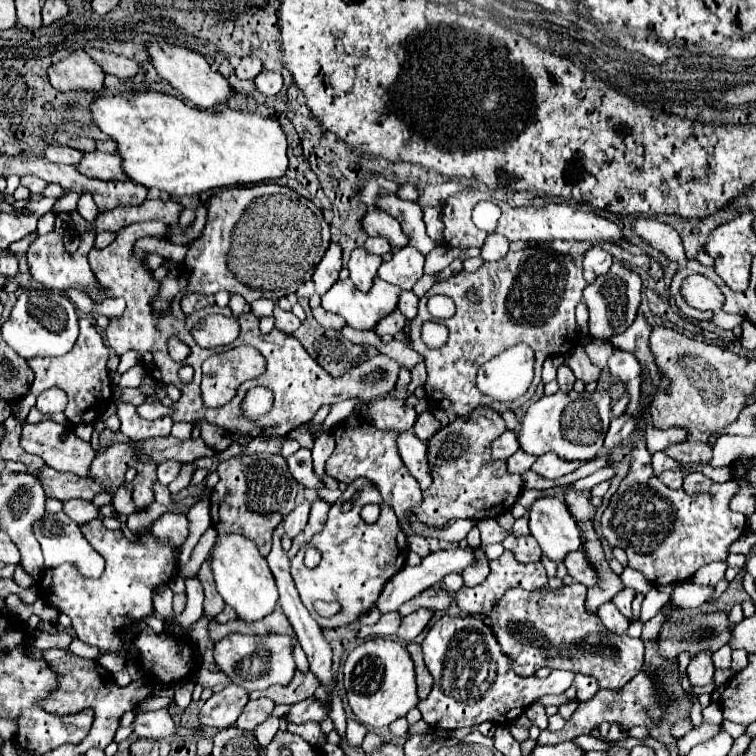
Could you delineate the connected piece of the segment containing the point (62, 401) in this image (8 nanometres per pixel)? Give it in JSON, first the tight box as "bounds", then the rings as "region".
{"bounds":[37,388,67,414],"region":[[[49,388],[43,390],[37,396],[37,410],[43,414],[57,414],[67,408],[67,394],[61,388]]]}

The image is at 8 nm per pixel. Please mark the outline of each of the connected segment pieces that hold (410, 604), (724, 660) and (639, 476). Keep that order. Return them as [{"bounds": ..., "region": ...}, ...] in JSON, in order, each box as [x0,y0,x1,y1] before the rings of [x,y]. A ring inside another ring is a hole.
[{"bounds":[399,588,451,618],"region":[[[427,588],[421,594],[413,596],[411,600],[407,600],[401,608],[399,608],[399,616],[405,618],[411,612],[419,610],[419,608],[429,608],[429,610],[447,610],[451,604],[451,594],[447,594],[445,590],[439,588]]]},{"bounds":[715,646,731,668],"region":[[[723,646],[721,650],[715,652],[715,666],[719,666],[719,668],[729,668],[731,666],[731,648]]]},{"bounds":[601,422,747,584],"region":[[[639,422],[633,434],[635,440],[629,446],[631,450],[629,472],[621,480],[617,492],[611,496],[607,504],[607,510],[601,516],[601,532],[607,538],[609,546],[623,548],[627,552],[629,566],[643,572],[643,576],[651,584],[685,582],[693,578],[697,568],[711,562],[725,562],[729,556],[729,546],[735,540],[739,540],[747,530],[747,518],[729,508],[729,500],[737,492],[737,484],[731,480],[725,484],[713,484],[709,492],[697,496],[689,496],[683,488],[673,490],[665,486],[651,468],[651,452],[647,450],[647,440],[645,440],[645,422]]]}]

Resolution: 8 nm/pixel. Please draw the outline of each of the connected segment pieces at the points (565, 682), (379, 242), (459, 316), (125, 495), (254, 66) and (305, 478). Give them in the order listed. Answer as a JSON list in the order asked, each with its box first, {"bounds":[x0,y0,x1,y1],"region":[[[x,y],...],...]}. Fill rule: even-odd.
[{"bounds":[417,616,573,730],"region":[[[443,616],[427,632],[423,644],[425,666],[435,684],[431,694],[417,704],[423,720],[429,726],[443,730],[457,730],[463,726],[477,726],[485,720],[497,726],[515,724],[527,706],[543,694],[563,694],[573,684],[573,672],[553,670],[547,678],[523,678],[513,672],[511,658],[501,650],[497,636],[483,618],[473,616]]]},{"bounds":[365,238,391,256],"region":[[[367,238],[367,242],[365,242],[365,250],[371,252],[371,254],[379,254],[379,256],[383,256],[383,254],[391,252],[391,246],[389,246],[389,242],[387,242],[385,238]]]},{"bounds":[410,250,587,420],"region":[[[517,250],[507,252],[505,258],[497,262],[485,262],[477,272],[467,274],[459,272],[445,280],[443,284],[435,284],[425,298],[419,300],[419,314],[410,322],[412,348],[424,357],[427,367],[427,380],[424,385],[426,396],[443,404],[443,410],[451,420],[463,416],[467,418],[477,406],[489,406],[497,412],[517,410],[537,390],[541,382],[541,364],[555,354],[567,354],[575,348],[577,332],[575,332],[575,306],[583,296],[587,282],[583,278],[583,270],[573,264],[573,260],[561,252],[553,250]],[[475,288],[481,302],[471,304],[465,298],[465,292]],[[443,294],[455,302],[455,314],[451,318],[433,318],[427,310],[427,298]],[[437,320],[443,322],[449,330],[449,342],[441,349],[430,349],[421,340],[421,322]],[[515,344],[527,344],[533,348],[537,362],[534,364],[534,378],[527,396],[521,396],[515,402],[493,402],[485,398],[475,386],[475,374],[481,364],[495,358],[503,350]]]},{"bounds":[113,486,141,514],"region":[[[119,486],[119,490],[113,494],[113,506],[119,514],[131,514],[131,512],[139,512],[141,508],[137,508],[131,500],[131,492],[127,492],[123,486]]]},{"bounds":[235,56,263,80],"region":[[[245,56],[241,60],[241,64],[235,68],[237,78],[241,78],[241,80],[253,80],[261,70],[263,70],[263,64],[257,56]]]},{"bounds":[287,448,325,490],"region":[[[299,448],[293,456],[287,458],[287,464],[289,464],[289,470],[293,472],[293,478],[295,478],[301,486],[313,490],[325,486],[325,484],[315,476],[315,472],[313,472],[311,450],[307,450],[307,448]]]}]

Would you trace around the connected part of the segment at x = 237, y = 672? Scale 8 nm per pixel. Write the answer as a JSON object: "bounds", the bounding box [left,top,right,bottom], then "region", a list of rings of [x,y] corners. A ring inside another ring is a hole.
{"bounds":[213,632,295,692],"region":[[[235,632],[215,642],[213,656],[221,672],[225,672],[235,684],[251,692],[251,690],[269,688],[273,684],[289,684],[295,672],[291,646],[293,646],[291,636],[247,636]]]}

